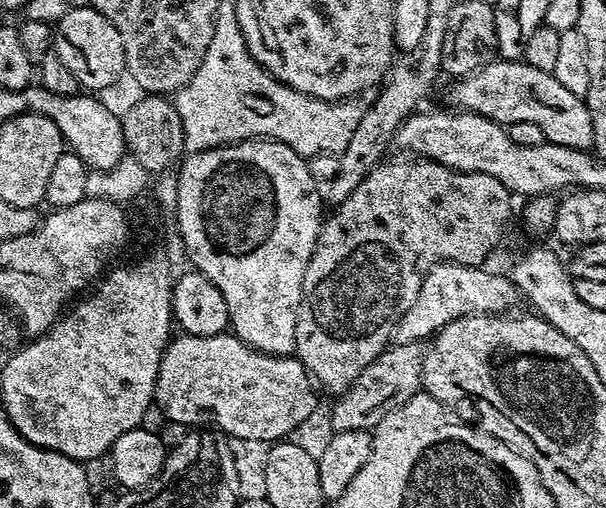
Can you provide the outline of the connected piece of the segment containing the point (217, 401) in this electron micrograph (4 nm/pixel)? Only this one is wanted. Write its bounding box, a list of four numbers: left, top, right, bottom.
[154,334,316,442]

